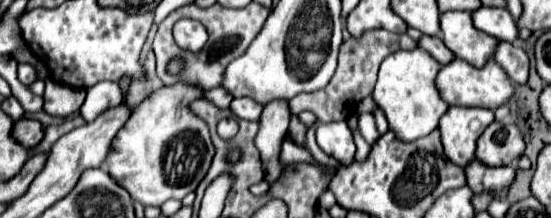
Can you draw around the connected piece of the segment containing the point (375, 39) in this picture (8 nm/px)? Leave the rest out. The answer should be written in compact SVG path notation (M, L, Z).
M369 29L365 31L365 35L353 39L345 39L339 47L339 57L337 57L337 71L333 75L333 79L329 81L327 87L323 87L321 91L313 91L313 93L305 93L305 95L297 95L289 101L291 113L299 115L301 111L309 109L311 113L315 113L317 121L321 123L331 123L331 121L343 121L349 119L353 115L353 111L357 111L357 103L373 93L375 81L377 81L377 69L381 65L381 61L395 53L397 49L413 49L417 47L417 43L407 35L407 33L391 33L385 29Z

